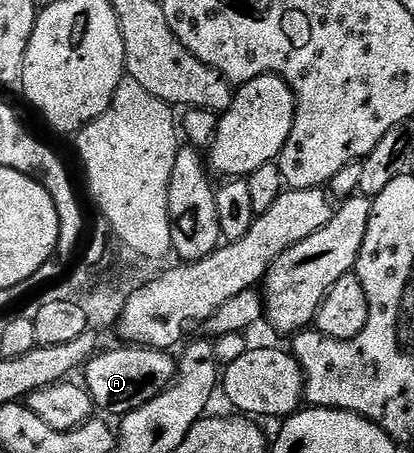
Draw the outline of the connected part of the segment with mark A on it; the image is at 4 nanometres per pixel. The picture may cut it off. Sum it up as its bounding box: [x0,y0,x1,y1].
[82,346,178,418]

